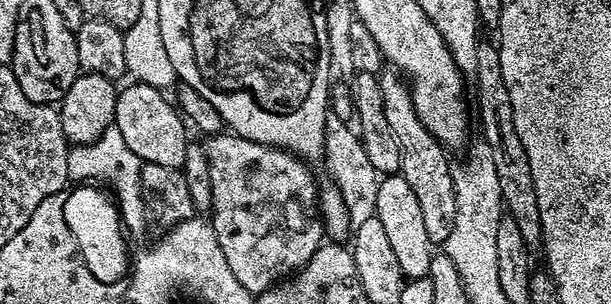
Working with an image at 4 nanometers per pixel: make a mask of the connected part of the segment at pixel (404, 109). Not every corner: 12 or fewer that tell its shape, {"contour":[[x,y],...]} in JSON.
{"contour":[[379,74],[400,172],[433,246],[454,231],[458,199],[445,146],[418,119],[408,82]]}

